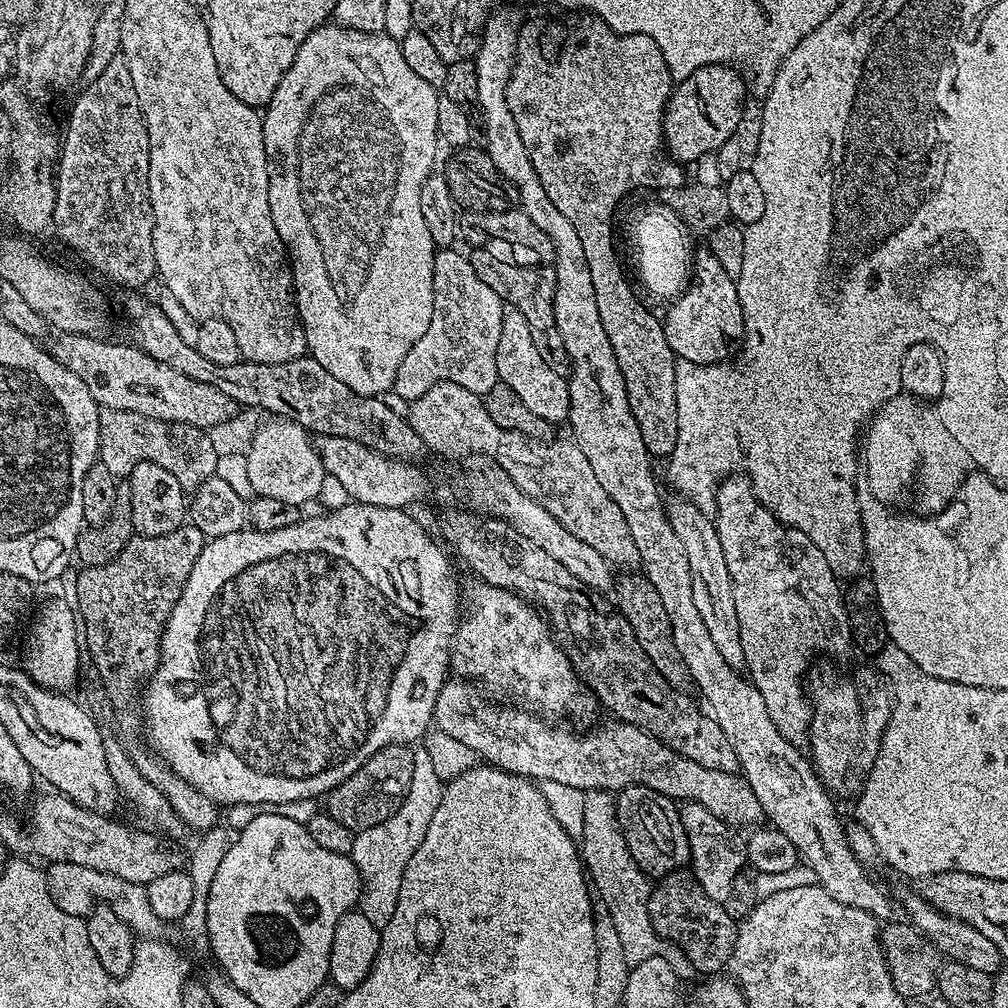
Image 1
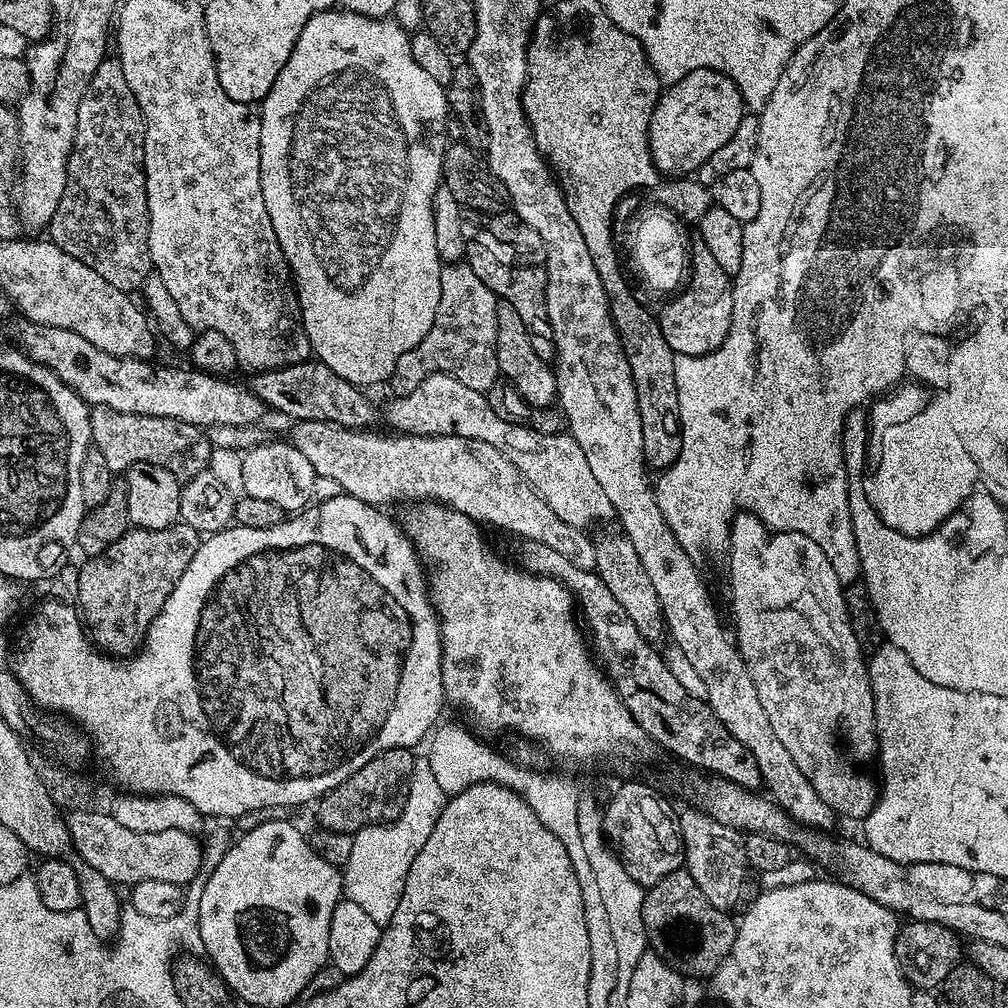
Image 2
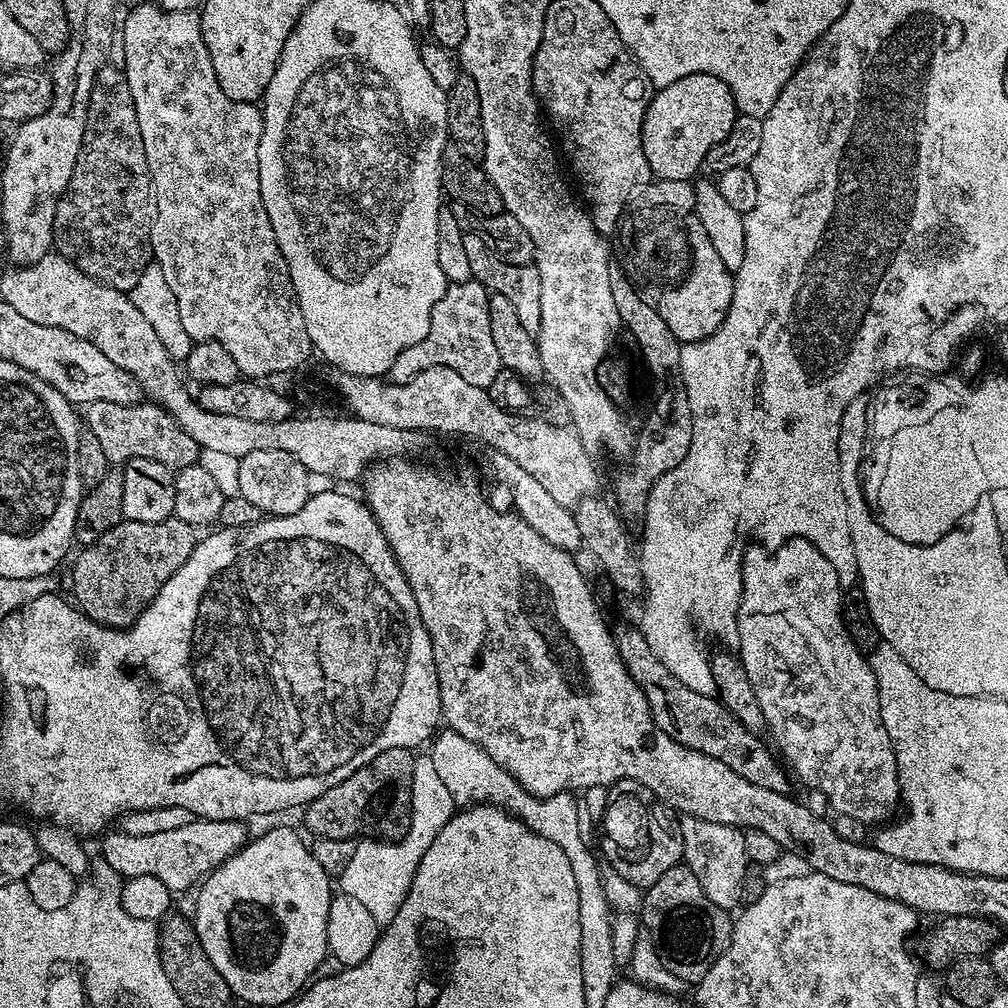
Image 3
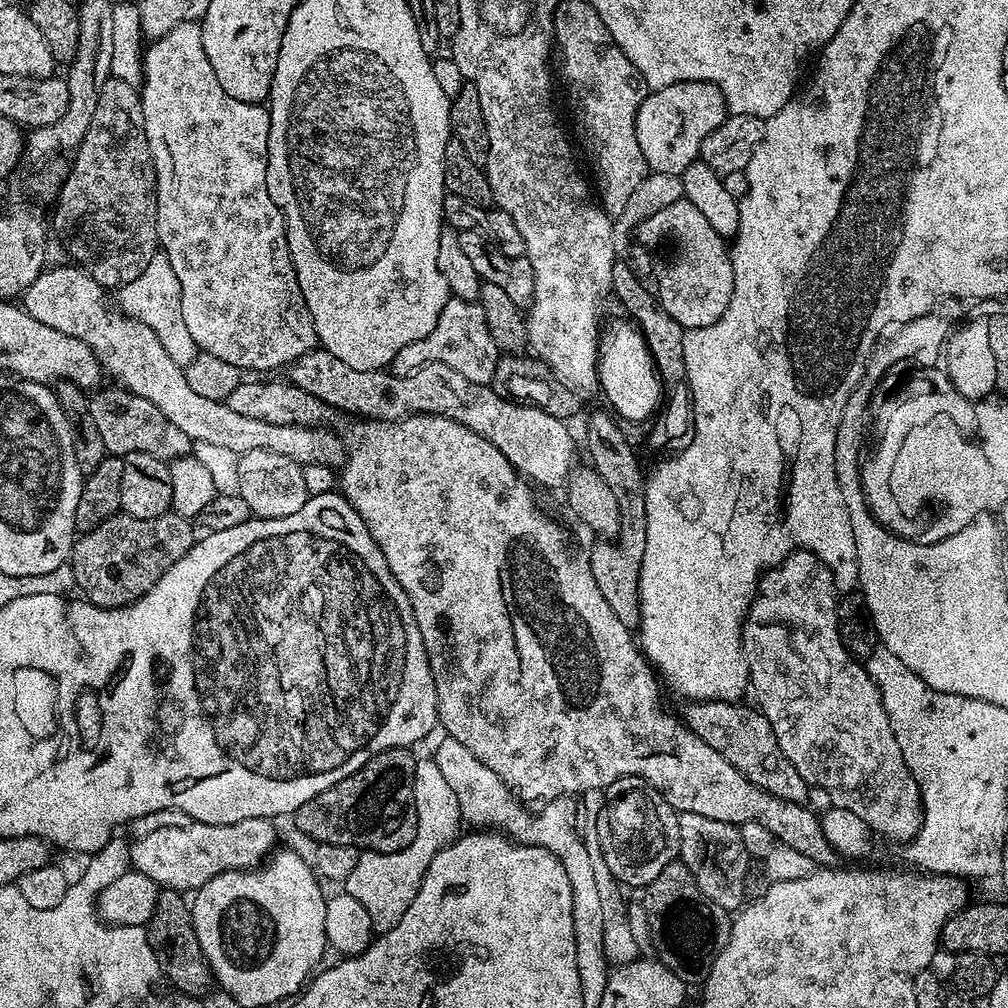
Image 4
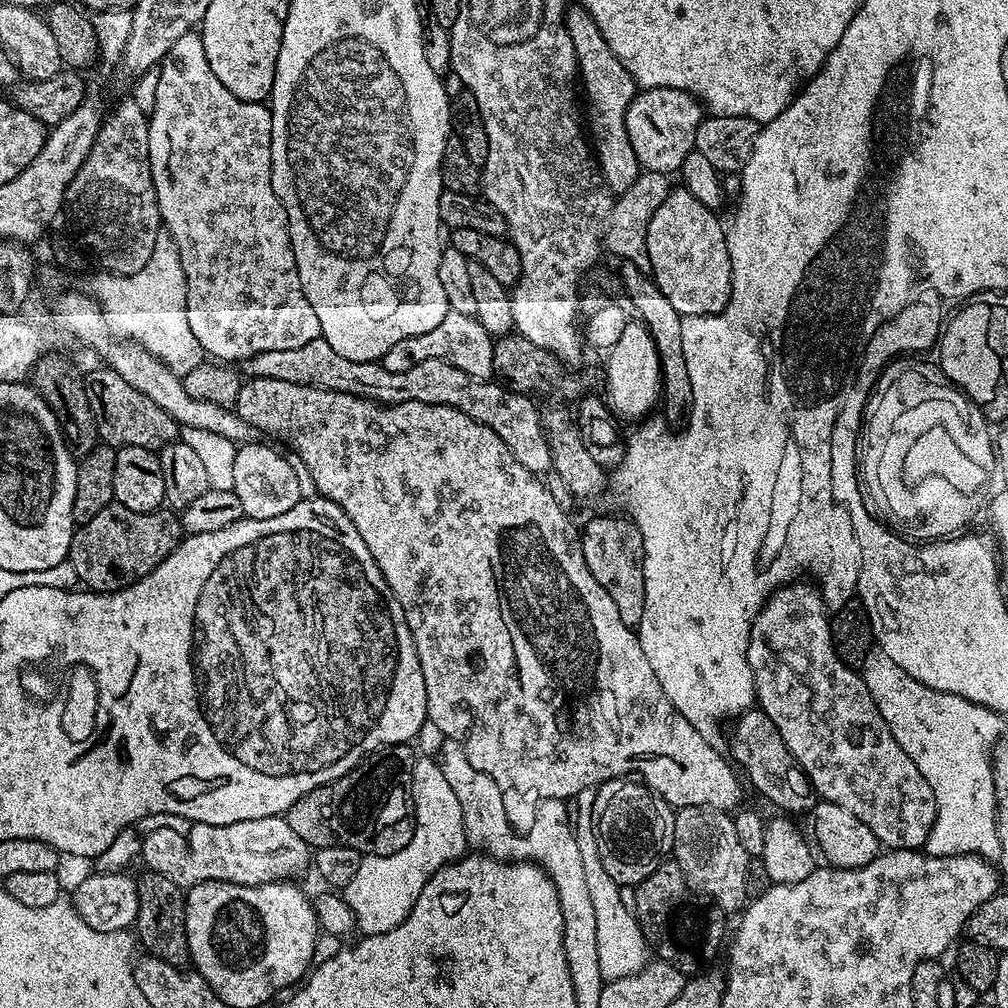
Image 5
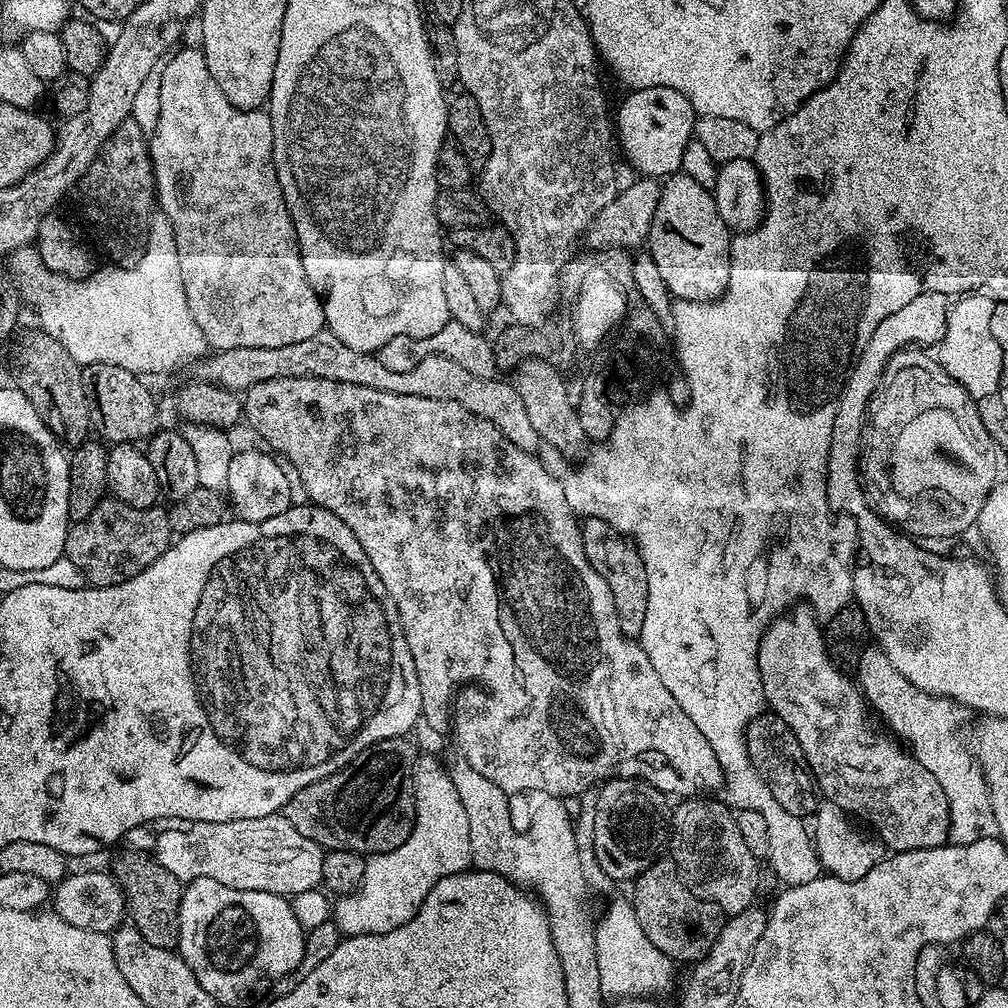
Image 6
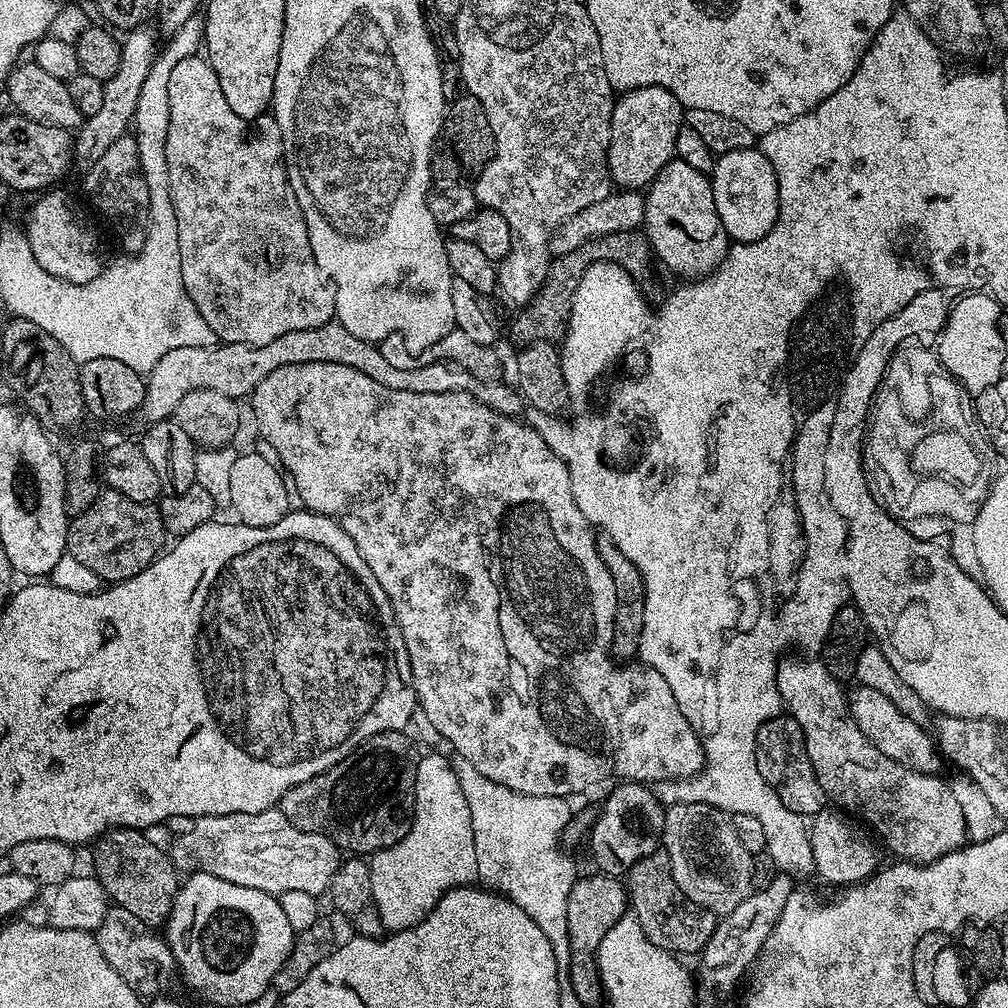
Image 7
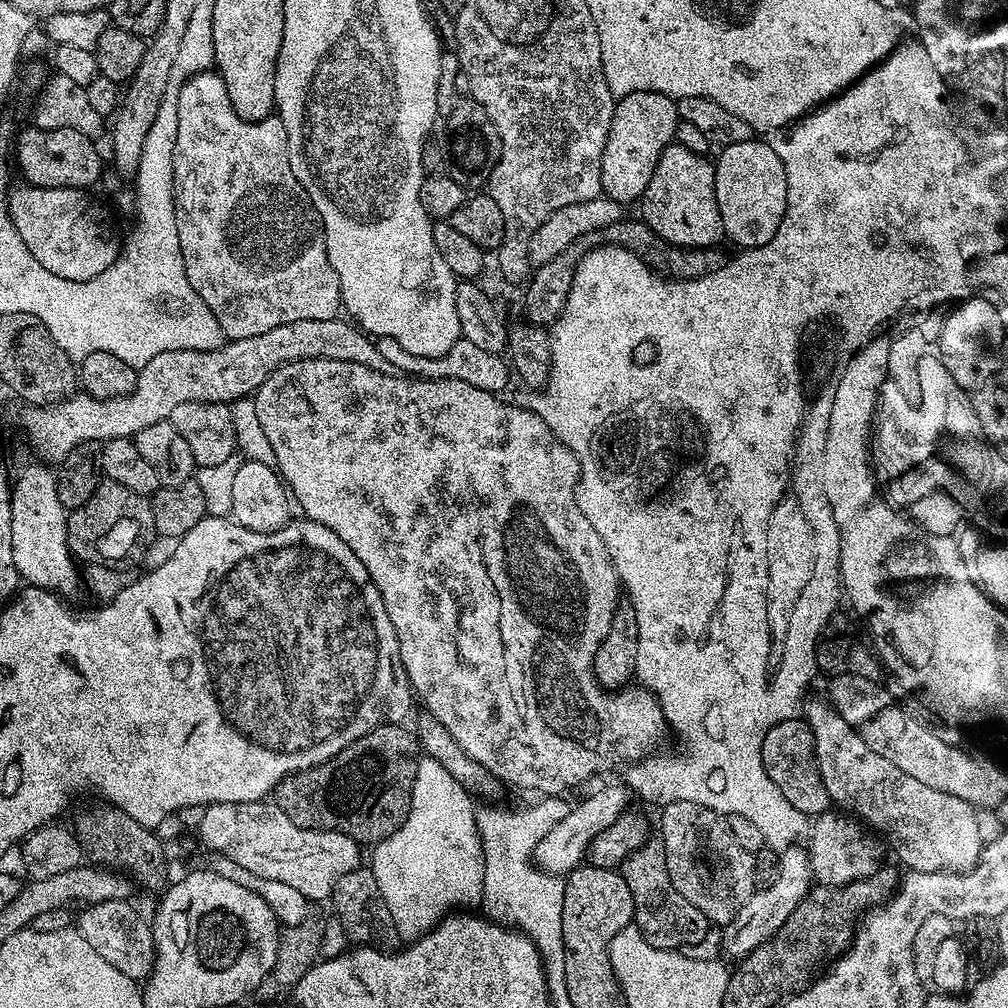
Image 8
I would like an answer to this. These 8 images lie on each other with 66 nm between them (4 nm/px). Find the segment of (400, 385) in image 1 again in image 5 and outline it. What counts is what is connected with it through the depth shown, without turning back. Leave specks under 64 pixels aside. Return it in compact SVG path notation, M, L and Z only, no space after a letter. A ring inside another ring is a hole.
M449 310L446 318L442 318L438 326L434 326L434 330L426 334L411 336L390 346L390 350L386 350L382 363L384 368L391 372L405 372L418 362L448 360L454 366L458 366L458 370L470 374L476 380L492 380L494 376L493 343L494 338L484 329L482 322L476 320L475 316Z

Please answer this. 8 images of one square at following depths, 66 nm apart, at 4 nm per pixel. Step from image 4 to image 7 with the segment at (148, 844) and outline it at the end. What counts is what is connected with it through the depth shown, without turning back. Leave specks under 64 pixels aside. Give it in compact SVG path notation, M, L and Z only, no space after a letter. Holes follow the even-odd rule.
M279 807L267 808L258 814L218 814L217 816L195 817L194 830L177 835L170 847L173 864L181 873L205 872L214 874L226 882L234 882L234 886L250 886L254 890L262 890L279 894L290 890L302 890L306 894L319 897L320 892L327 893L332 887L332 879L342 862L341 849L335 842L322 834L303 832L295 828L280 812Z

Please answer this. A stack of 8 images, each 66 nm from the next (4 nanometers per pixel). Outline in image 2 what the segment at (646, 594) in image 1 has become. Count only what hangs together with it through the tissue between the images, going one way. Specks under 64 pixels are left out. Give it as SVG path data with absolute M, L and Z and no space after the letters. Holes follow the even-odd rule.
M615 531L604 532L600 537L598 535L595 537L596 566L594 571L602 578L602 582L606 582L610 594L614 594L614 598L620 603L622 610L626 610L630 622L634 622L634 626L638 626L638 634L642 634L642 638L646 638L649 642L657 642L656 640L666 636L664 611L660 609L658 593L654 591L650 577L647 576L628 537L624 535L623 531Z

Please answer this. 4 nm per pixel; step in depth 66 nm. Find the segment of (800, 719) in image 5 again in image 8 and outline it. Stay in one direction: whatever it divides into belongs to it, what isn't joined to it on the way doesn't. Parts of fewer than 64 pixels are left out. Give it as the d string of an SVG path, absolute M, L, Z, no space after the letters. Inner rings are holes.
M809 699L802 716L814 734L818 770L833 805L859 818L873 833L883 837L886 844L888 839L893 854L905 869L965 872L976 865L980 849L985 845L978 834L976 808L962 798L954 798L954 794L942 794L942 790L925 786L918 778L910 778L910 774L898 770L882 754L874 754L827 699Z

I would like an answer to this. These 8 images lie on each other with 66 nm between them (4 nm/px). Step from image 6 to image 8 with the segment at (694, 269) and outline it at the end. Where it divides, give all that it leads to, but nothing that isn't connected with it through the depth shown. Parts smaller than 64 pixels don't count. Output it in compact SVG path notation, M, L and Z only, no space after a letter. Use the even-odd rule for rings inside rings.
M675 142L662 150L658 166L654 166L654 178L650 178L650 186L640 195L639 208L639 215L656 236L680 248L710 248L719 245L724 236L722 214L716 201L715 163Z

